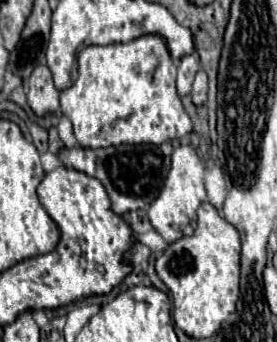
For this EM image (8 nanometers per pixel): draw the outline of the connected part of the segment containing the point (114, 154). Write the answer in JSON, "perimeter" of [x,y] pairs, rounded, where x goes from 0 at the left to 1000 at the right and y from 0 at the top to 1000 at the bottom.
{"perimeter":[[[617,415],[552,427],[552,421],[444,421],[444,427],[394,427],[394,433],[350,433],[350,439],[278,439],[300,444],[285,456],[285,491],[300,491],[314,509],[336,509],[386,556],[401,579],[401,614],[415,626],[451,626],[473,614],[531,608],[567,573],[596,532],[603,497],[617,491]]]}

